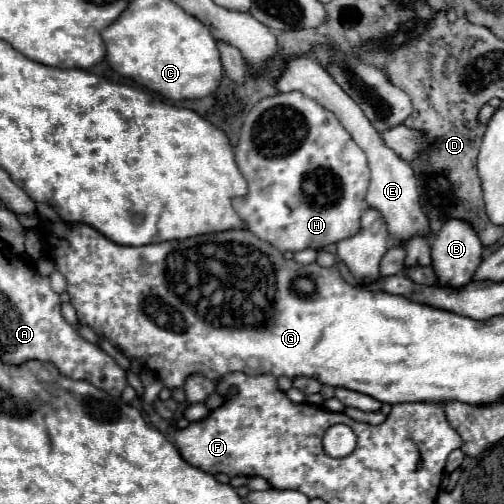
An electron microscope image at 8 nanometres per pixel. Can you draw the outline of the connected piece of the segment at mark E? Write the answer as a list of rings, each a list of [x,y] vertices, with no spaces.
[[[299,57],[299,59],[291,61],[287,65],[287,71],[283,73],[283,79],[279,79],[279,91],[283,91],[283,93],[299,91],[305,97],[317,101],[321,107],[335,113],[335,117],[343,125],[343,129],[363,149],[363,153],[367,155],[367,161],[369,161],[369,171],[371,171],[371,183],[369,183],[369,191],[367,191],[365,201],[367,201],[367,205],[371,209],[375,209],[375,211],[379,211],[383,215],[393,245],[403,247],[409,239],[425,237],[425,235],[431,233],[429,219],[423,213],[421,203],[419,203],[417,181],[415,181],[415,175],[411,171],[411,165],[405,159],[401,159],[399,155],[395,155],[383,143],[383,139],[379,137],[375,127],[371,127],[369,119],[363,115],[361,107],[335,83],[335,79],[331,79],[331,75],[315,59]]]

